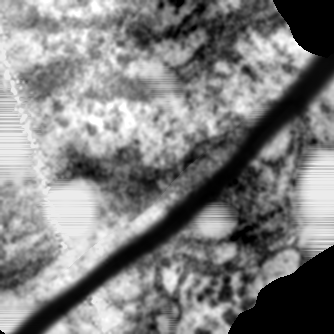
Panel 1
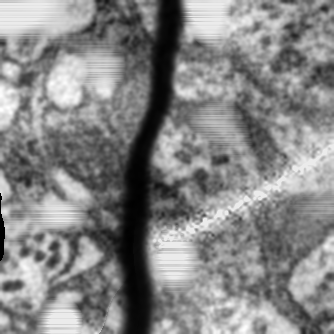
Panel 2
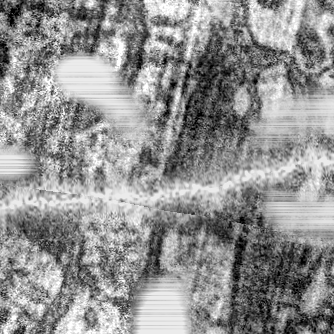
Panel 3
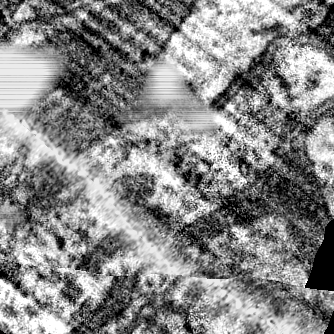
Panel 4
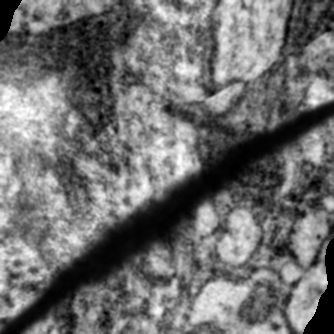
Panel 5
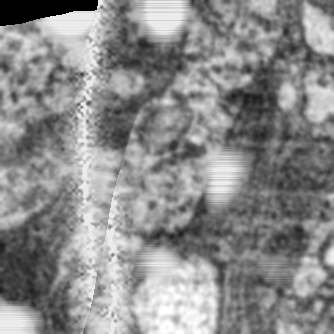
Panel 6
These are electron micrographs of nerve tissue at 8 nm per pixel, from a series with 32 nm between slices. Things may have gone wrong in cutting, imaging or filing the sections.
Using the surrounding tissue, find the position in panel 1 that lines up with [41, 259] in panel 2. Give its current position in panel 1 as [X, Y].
[197, 298]

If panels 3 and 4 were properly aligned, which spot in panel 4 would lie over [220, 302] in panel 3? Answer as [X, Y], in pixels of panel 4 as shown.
[195, 19]

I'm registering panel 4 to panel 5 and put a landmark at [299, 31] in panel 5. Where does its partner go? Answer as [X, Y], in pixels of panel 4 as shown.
[183, 2]

